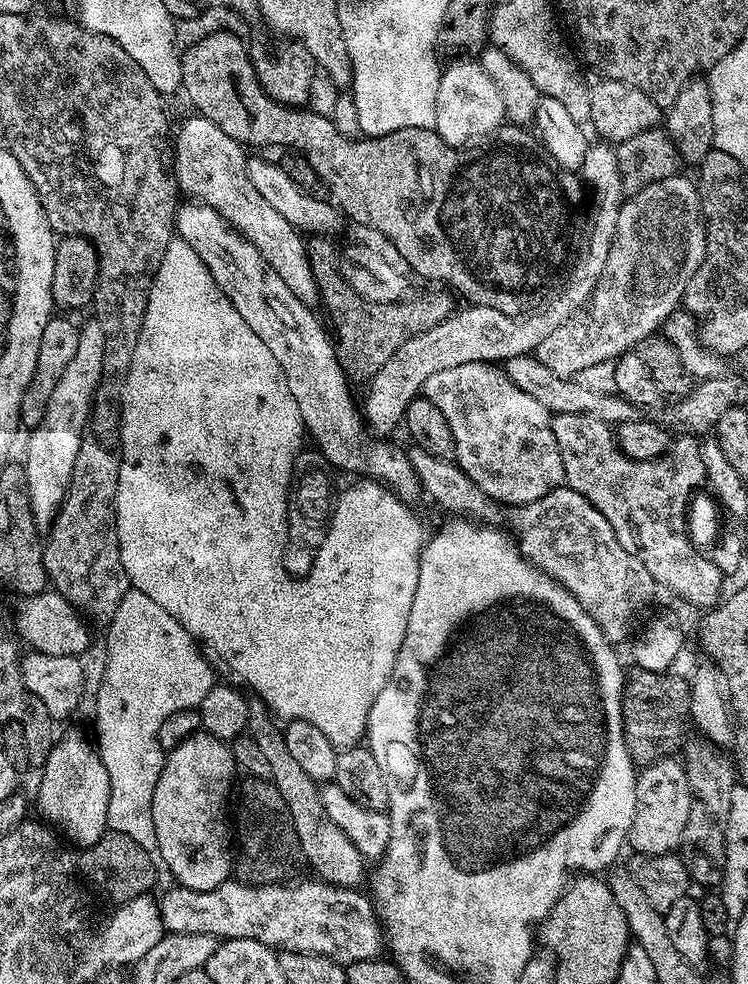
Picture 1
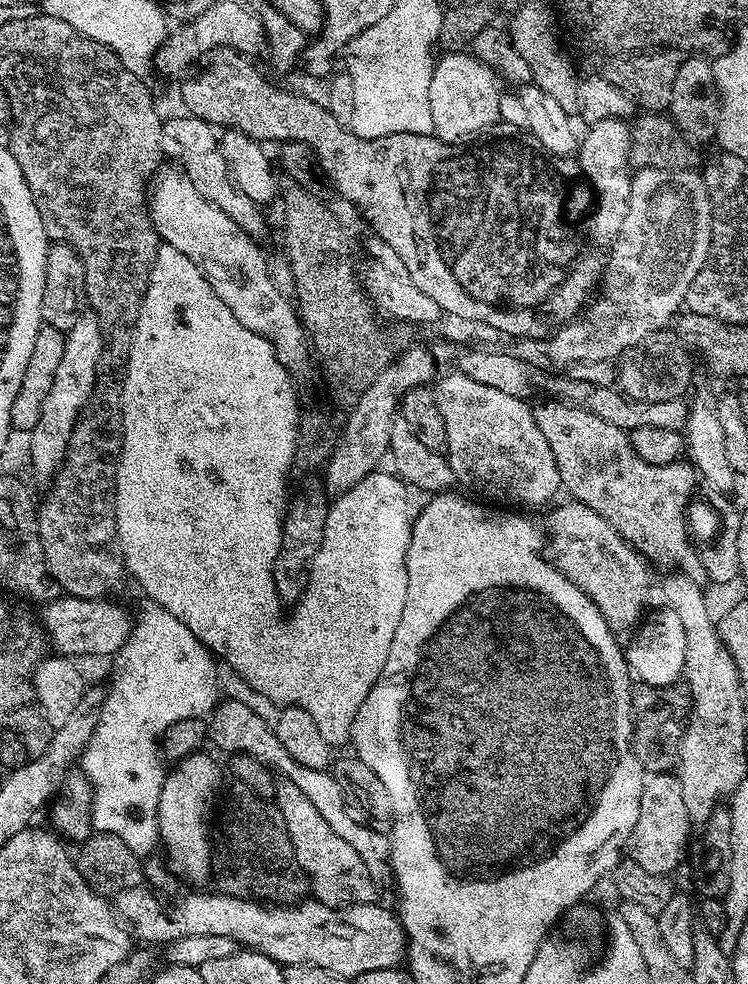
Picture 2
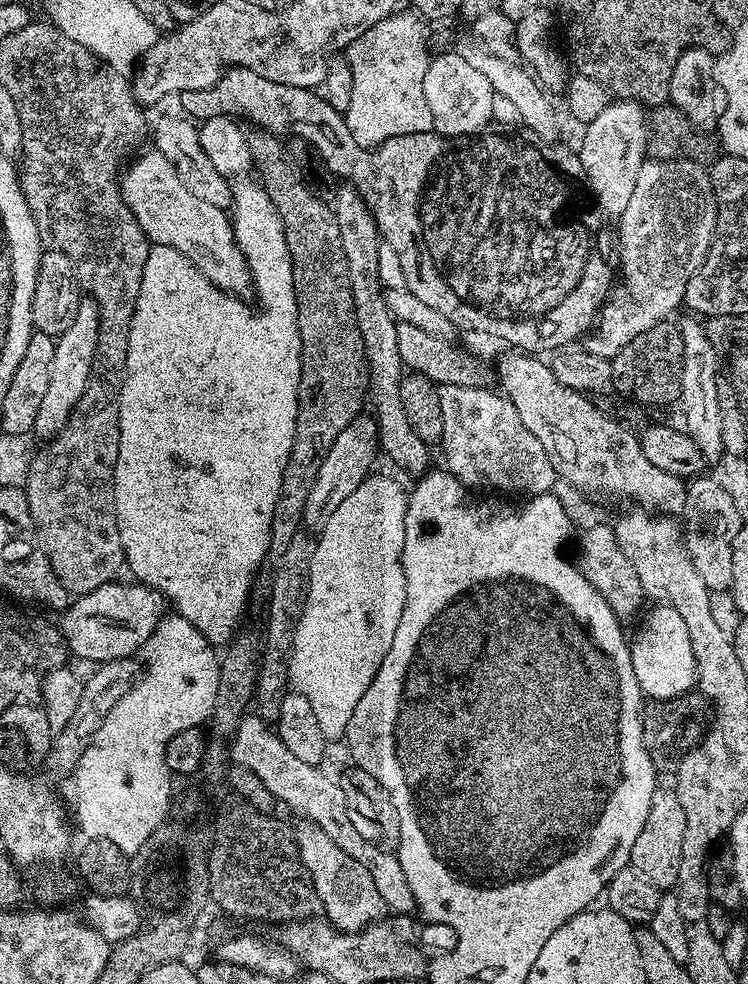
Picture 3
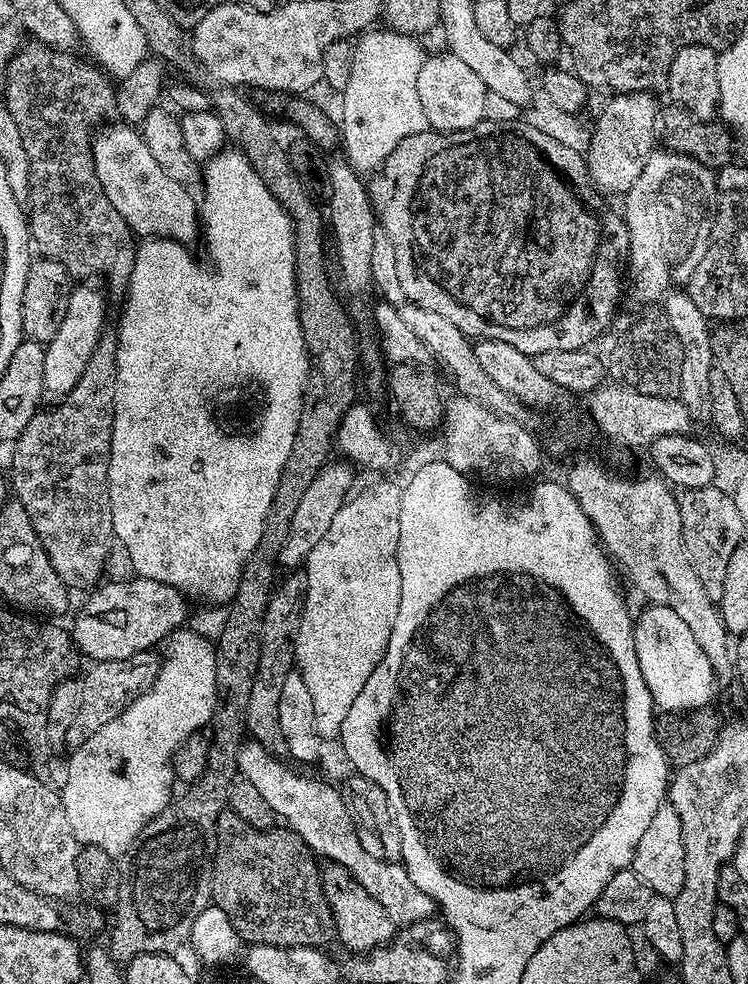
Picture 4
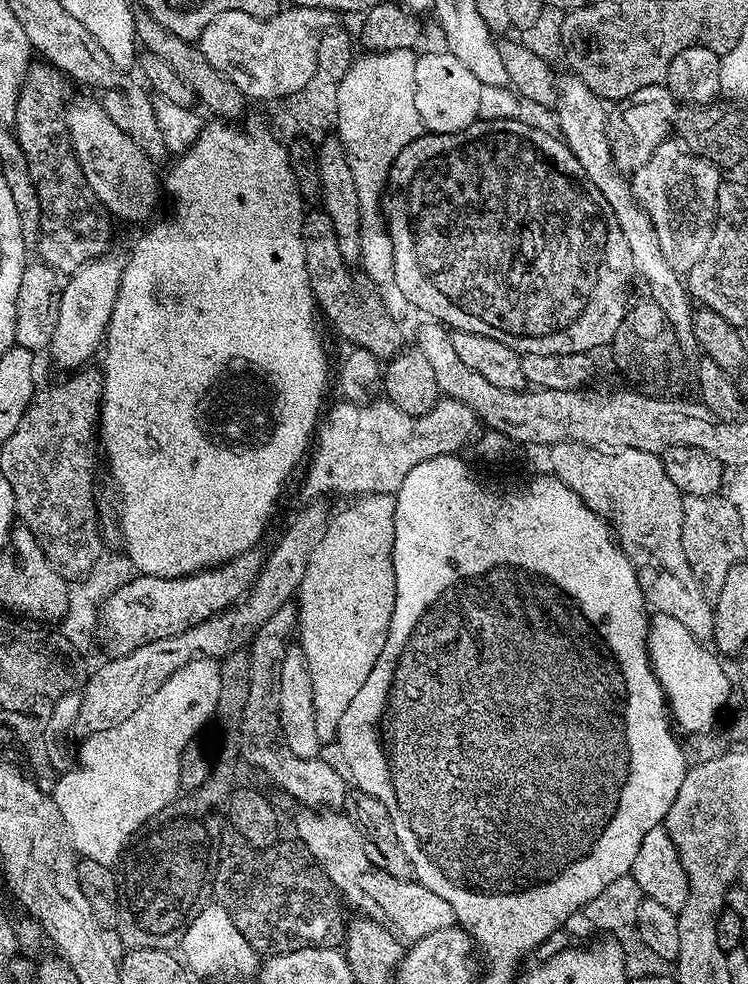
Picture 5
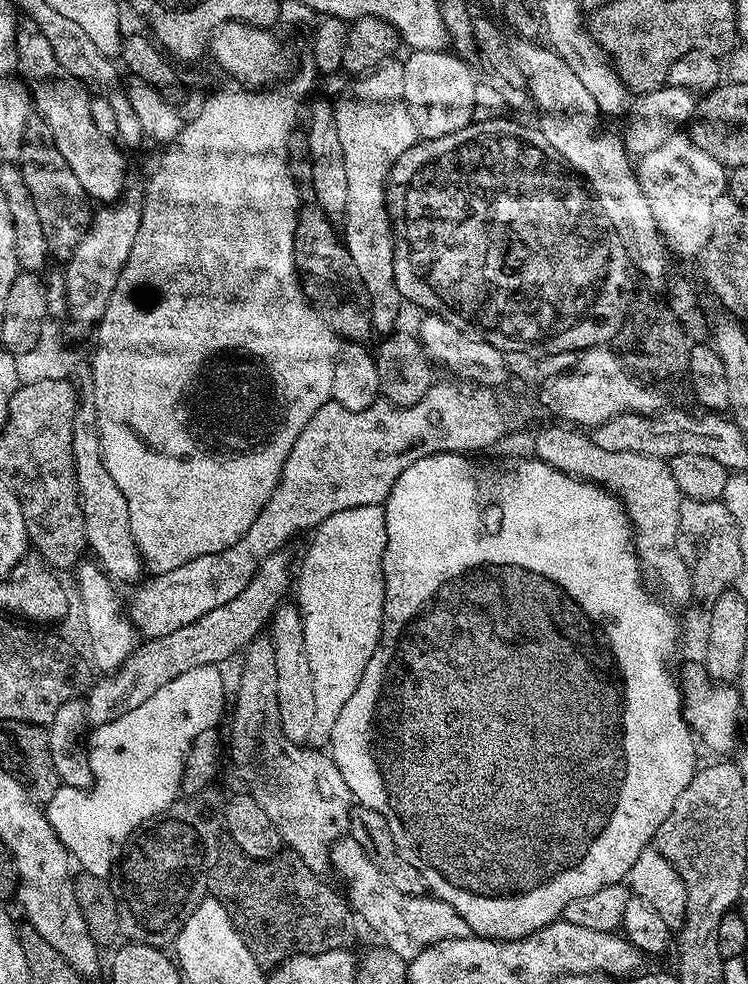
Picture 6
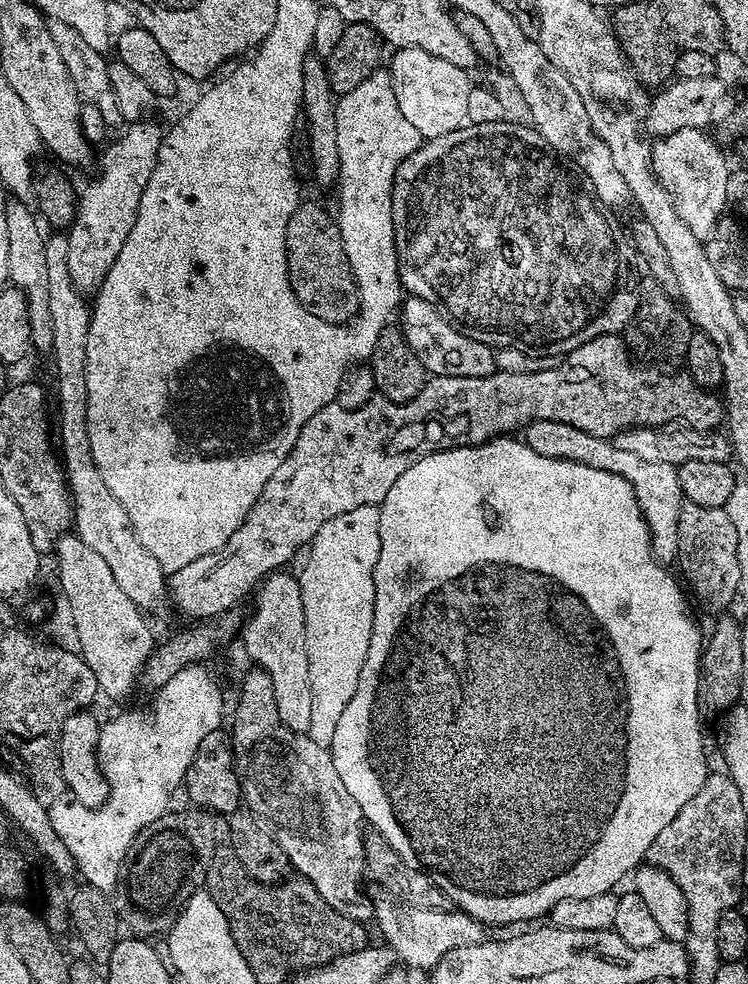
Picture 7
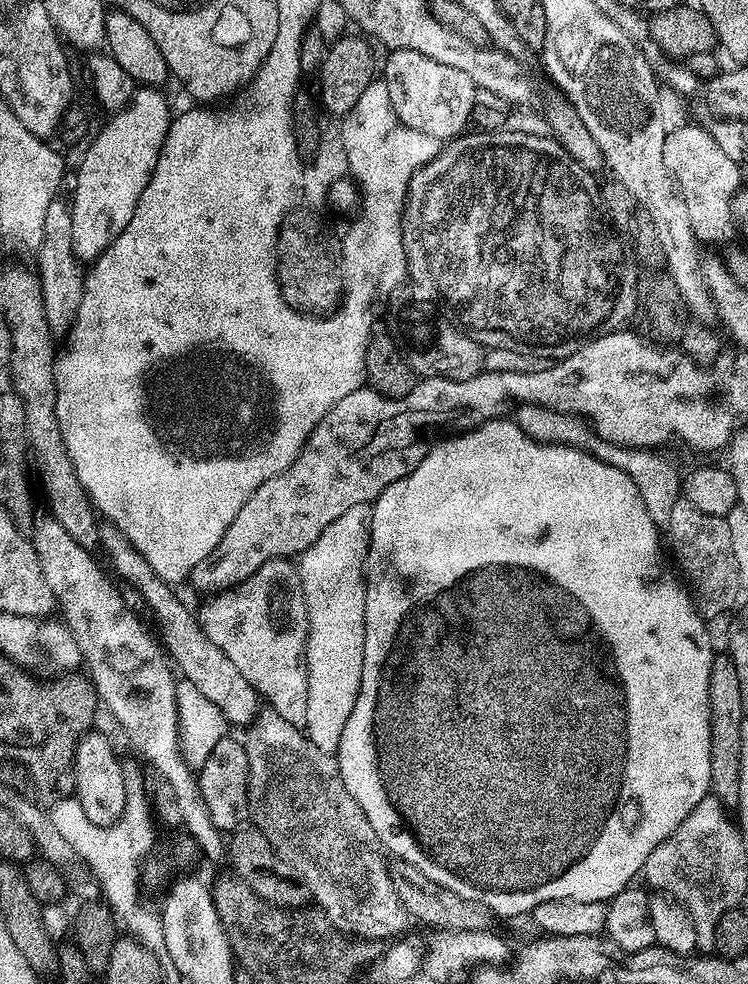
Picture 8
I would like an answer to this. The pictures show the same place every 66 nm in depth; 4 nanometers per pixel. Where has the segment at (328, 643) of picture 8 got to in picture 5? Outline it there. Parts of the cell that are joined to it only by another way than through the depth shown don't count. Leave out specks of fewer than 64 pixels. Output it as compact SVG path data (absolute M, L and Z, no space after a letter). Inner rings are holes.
M372 492L351 501L349 508L333 515L328 522L328 529L322 542L310 555L307 572L303 582L310 578L326 576L326 584L330 586L326 592L326 616L314 616L314 604L304 606L304 616L299 616L298 624L304 624L304 630L298 634L298 647L304 653L310 674L310 686L314 686L314 722L318 730L321 745L333 743L338 734L338 722L342 722L342 714L346 714L346 706L350 706L354 694L370 670L374 670L374 662L378 662L378 654L382 654L382 646L386 646L390 618L394 614L394 598L396 597L396 579L392 565L392 543L394 542L394 510L396 497L390 492Z

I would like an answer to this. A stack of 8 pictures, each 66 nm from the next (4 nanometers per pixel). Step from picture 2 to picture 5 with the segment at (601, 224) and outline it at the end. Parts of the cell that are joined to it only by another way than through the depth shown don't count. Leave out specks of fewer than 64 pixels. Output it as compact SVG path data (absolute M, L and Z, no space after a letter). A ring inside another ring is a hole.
M664 84L642 86L642 90L634 90L634 94L611 105L607 113L608 136L617 170L623 174L638 171L646 158L650 158L650 154L658 150L660 143L669 139L674 128L677 107L676 97Z

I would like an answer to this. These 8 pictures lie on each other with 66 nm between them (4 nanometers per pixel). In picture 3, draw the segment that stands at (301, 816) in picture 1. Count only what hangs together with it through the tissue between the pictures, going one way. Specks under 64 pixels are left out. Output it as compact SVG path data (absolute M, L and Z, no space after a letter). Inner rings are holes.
M301 819L295 825L295 833L302 866L306 866L320 899L323 915L333 927L342 932L361 933L368 925L384 919L386 909L382 894L378 894L374 878L370 878L370 870L366 870L362 862L354 862L354 858L343 852L330 838L330 834L326 834L326 830L310 820Z

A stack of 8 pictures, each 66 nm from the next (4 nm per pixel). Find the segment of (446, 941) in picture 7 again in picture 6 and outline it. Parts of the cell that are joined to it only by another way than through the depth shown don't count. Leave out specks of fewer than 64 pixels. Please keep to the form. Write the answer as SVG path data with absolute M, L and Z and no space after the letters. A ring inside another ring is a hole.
M341 838L335 841L330 853L330 864L334 872L336 868L337 874L344 879L344 884L348 887L346 900L350 908L352 904L353 909L351 908L351 911L353 913L356 911L384 939L381 940L383 947L394 950L404 960L413 960L418 954L422 954L424 950L443 940L452 940L469 935L470 929L466 918L462 918L462 914L458 914L458 910L454 910L454 906L450 906L445 900L431 894L413 894L395 888L384 877L382 870L378 870L378 866L374 866L374 862L368 856L367 850L357 840Z

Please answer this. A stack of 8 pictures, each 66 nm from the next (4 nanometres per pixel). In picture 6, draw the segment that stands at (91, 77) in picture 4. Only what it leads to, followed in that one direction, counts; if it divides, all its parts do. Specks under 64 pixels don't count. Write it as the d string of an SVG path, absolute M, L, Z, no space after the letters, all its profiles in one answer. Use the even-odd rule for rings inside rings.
M36 140L25 143L18 157L18 167L26 182L26 190L30 190L30 198L34 198L34 206L38 209L38 222L42 222L42 231L46 234L48 251L53 257L67 258L82 242L94 215L93 205L86 190L82 190L82 182L74 175L74 170L66 166L66 158L58 154L51 142Z

